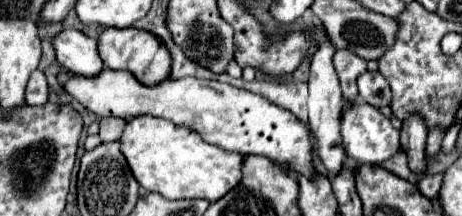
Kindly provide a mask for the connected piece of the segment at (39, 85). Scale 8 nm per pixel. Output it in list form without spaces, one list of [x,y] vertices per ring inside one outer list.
[[[33,71],[27,91],[25,91],[25,103],[27,105],[43,105],[47,103],[47,79],[41,71]]]

